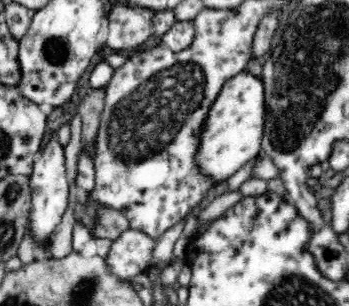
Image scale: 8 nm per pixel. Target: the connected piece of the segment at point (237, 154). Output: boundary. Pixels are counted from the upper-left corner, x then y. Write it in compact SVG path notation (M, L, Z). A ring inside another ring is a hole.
M245 70L225 83L207 110L195 152L195 165L199 167L199 173L209 175L211 181L218 184L255 159L262 146L264 122L263 83Z

